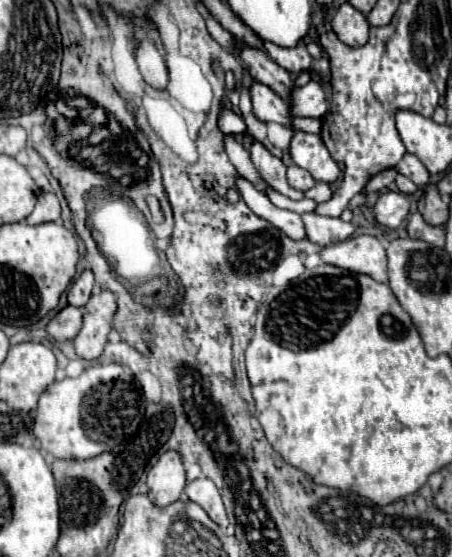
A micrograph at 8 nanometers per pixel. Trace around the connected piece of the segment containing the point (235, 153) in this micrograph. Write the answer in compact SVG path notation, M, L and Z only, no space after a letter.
M225 135L225 153L227 153L227 157L231 159L231 163L235 165L235 169L237 169L245 179L249 179L259 191L265 191L267 185L263 183L263 179L261 179L259 173L255 171L247 149L245 149L233 135Z

